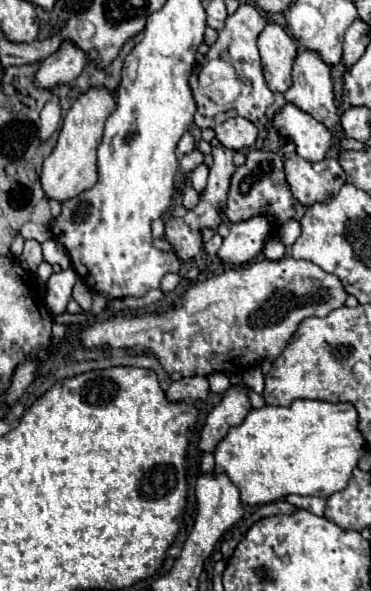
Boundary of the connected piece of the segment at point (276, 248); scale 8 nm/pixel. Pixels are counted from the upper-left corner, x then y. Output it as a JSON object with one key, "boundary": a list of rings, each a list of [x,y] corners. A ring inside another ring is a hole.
{"boundary":[[[272,237],[272,239],[268,239],[268,241],[266,241],[266,245],[264,245],[264,251],[262,251],[262,253],[266,255],[266,259],[278,261],[278,259],[282,259],[282,257],[284,257],[286,247],[282,245],[282,241],[280,241],[280,239]]]}

